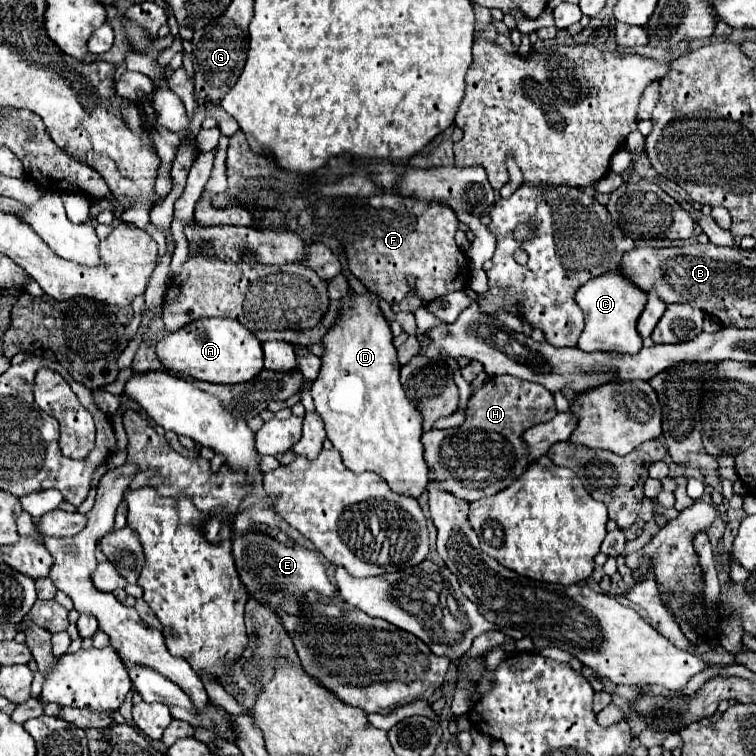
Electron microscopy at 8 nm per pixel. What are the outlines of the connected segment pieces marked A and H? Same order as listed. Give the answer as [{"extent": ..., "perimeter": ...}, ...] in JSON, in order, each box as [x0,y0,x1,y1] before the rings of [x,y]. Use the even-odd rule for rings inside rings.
[{"extent":[155,318,263,384],"perimeter":[[[199,318],[189,322],[161,338],[155,352],[165,370],[211,384],[239,384],[263,370],[261,342],[251,330],[231,318]]]},{"extent":[423,376,557,502],"perimeter":[[[495,376],[495,382],[493,380],[485,382],[469,398],[465,414],[467,416],[465,422],[459,426],[459,432],[427,432],[425,434],[427,444],[423,446],[425,446],[425,462],[429,468],[435,470],[441,486],[445,486],[445,490],[455,494],[457,498],[475,502],[511,486],[527,470],[529,460],[527,460],[527,444],[523,440],[523,432],[533,424],[551,420],[557,414],[557,410],[555,410],[553,394],[549,394],[549,390],[545,390],[543,386],[513,376]]]}]

